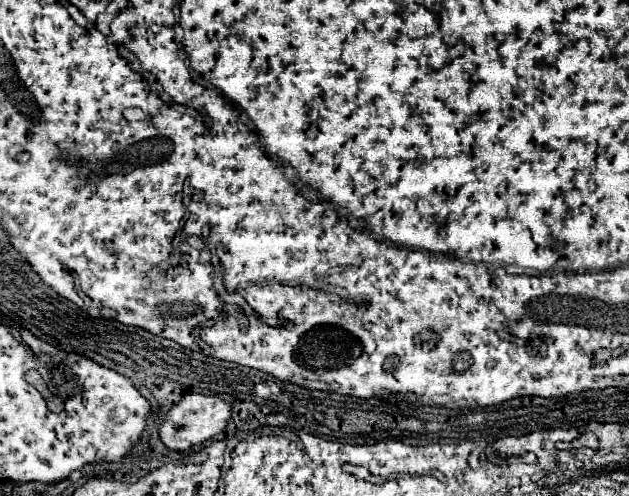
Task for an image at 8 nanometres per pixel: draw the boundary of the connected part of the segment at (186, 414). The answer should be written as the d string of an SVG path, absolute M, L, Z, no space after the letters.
M188 393L182 397L180 403L176 403L162 419L160 425L160 439L162 443L172 451L188 451L194 445L200 445L214 435L222 433L226 423L230 419L230 405L214 395L200 395L200 393Z

